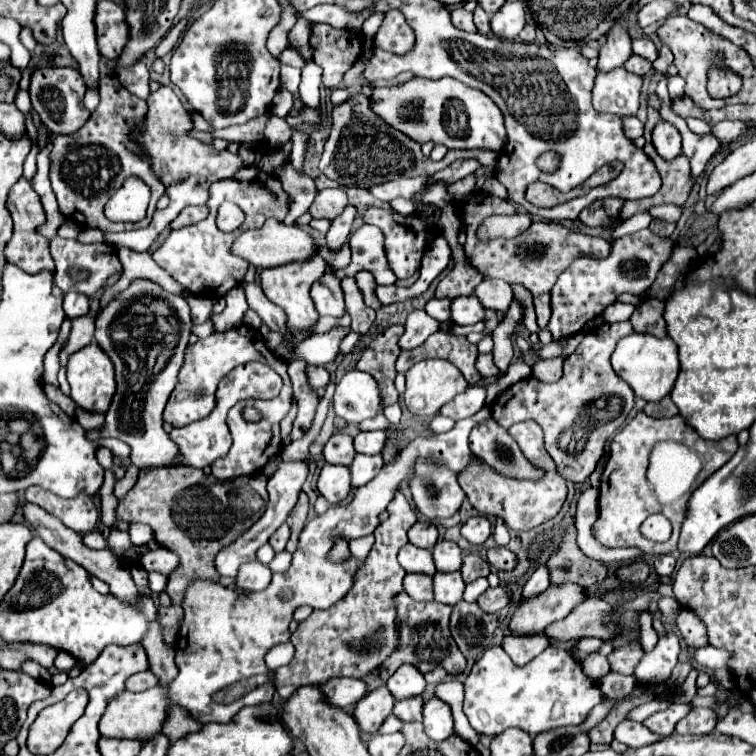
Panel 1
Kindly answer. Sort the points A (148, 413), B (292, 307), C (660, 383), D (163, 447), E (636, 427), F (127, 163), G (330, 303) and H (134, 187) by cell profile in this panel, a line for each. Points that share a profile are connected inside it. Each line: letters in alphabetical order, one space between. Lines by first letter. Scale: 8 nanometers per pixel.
A D
B
C
E
F
G
H

